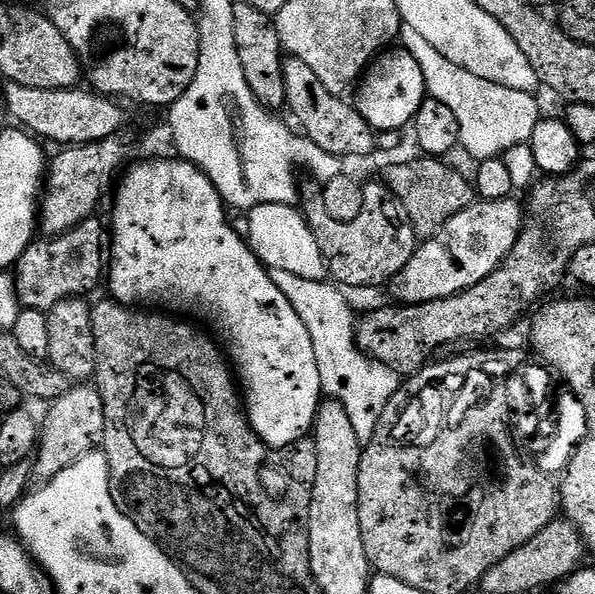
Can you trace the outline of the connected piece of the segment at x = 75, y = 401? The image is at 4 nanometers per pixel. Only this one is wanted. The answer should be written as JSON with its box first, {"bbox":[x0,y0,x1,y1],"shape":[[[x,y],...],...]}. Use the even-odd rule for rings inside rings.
{"bbox":[32,386,106,482],"shape":[[[72,386],[60,398],[49,401],[46,417],[40,420],[40,435],[36,455],[32,460],[32,476],[45,482],[72,466],[84,454],[95,451],[101,445],[106,429],[106,415],[102,396],[94,386]]]}

